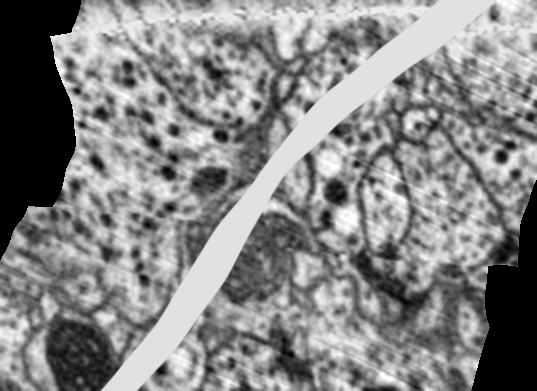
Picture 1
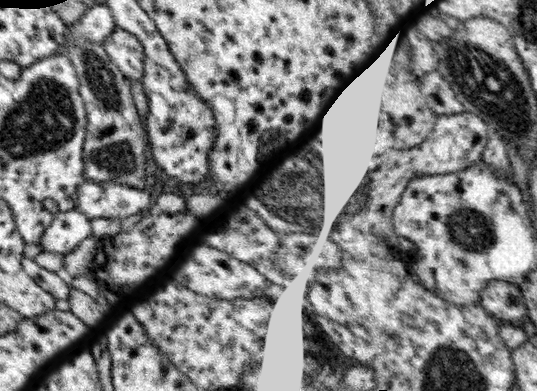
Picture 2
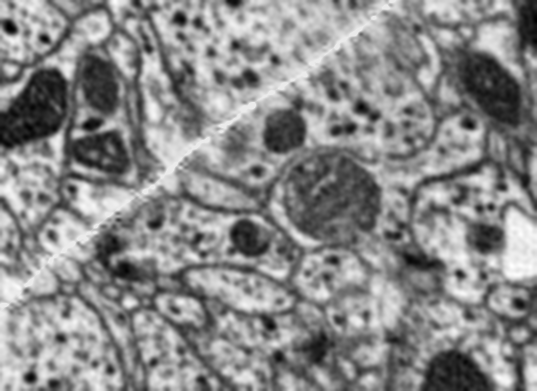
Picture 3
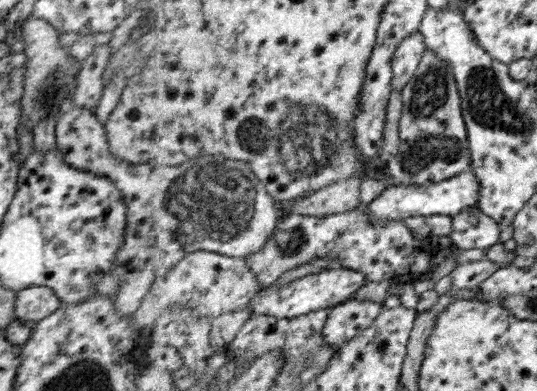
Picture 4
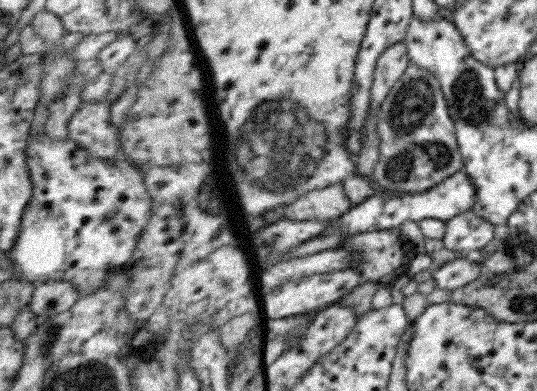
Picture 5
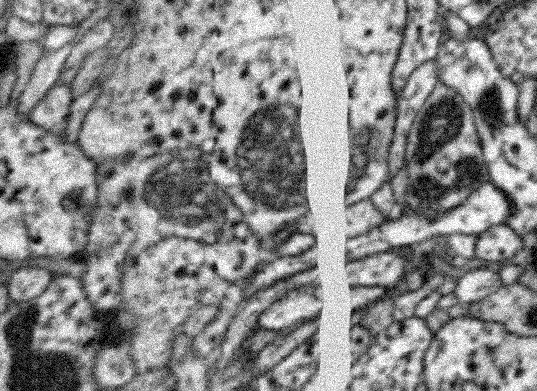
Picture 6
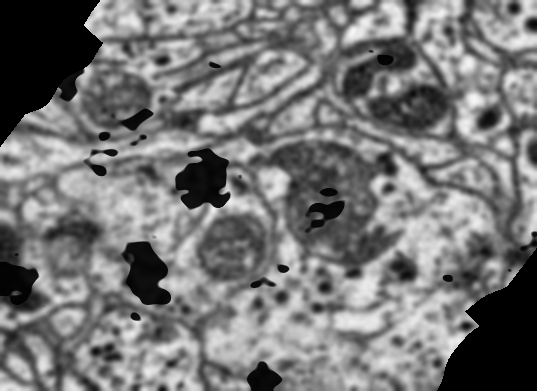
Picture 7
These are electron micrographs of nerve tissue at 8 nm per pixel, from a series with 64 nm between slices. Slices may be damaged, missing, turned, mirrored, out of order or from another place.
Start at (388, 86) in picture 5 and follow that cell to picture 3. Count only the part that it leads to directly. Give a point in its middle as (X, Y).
(120, 48)

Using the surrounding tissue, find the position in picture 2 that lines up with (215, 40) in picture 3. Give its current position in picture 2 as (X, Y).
(225, 47)

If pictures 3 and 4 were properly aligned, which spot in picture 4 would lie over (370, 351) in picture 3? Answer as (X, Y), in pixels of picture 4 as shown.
(171, 355)

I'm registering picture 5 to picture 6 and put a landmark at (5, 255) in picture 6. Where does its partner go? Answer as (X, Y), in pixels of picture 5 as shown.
(36, 267)

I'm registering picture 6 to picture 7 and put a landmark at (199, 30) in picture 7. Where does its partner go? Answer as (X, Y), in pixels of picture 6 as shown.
(369, 351)

